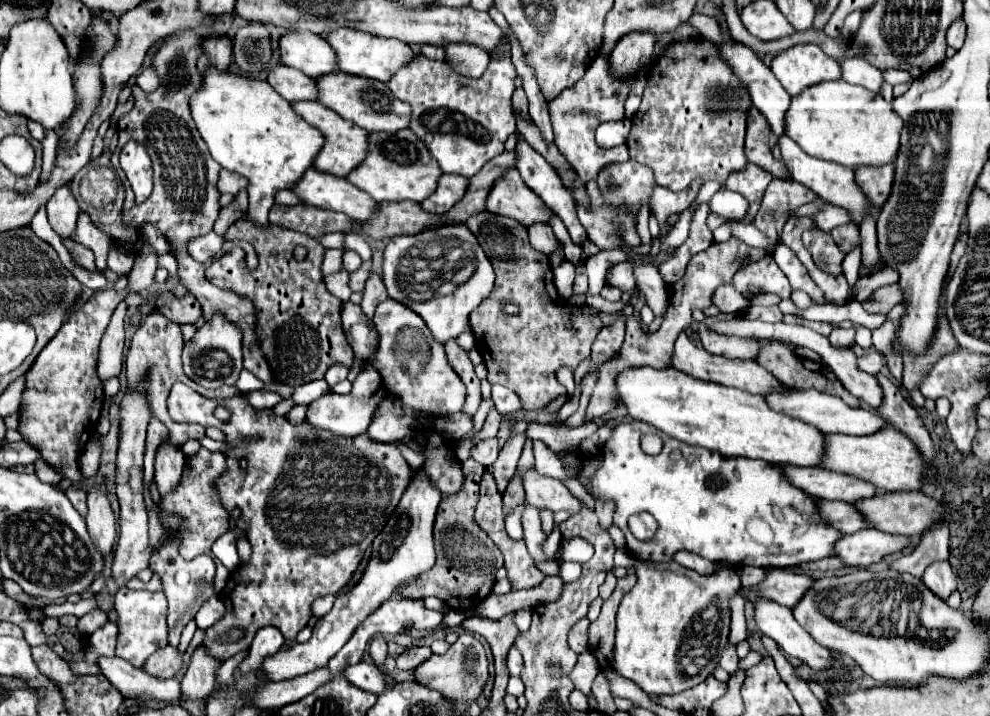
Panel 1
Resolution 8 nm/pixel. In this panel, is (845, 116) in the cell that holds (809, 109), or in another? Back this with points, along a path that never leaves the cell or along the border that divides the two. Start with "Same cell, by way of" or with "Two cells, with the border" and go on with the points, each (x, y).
Same cell, by way of (827, 107)

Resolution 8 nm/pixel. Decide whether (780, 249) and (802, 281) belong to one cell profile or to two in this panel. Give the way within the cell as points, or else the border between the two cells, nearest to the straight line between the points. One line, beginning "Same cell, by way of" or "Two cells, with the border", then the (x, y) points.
Same cell, by way of (786, 268)

